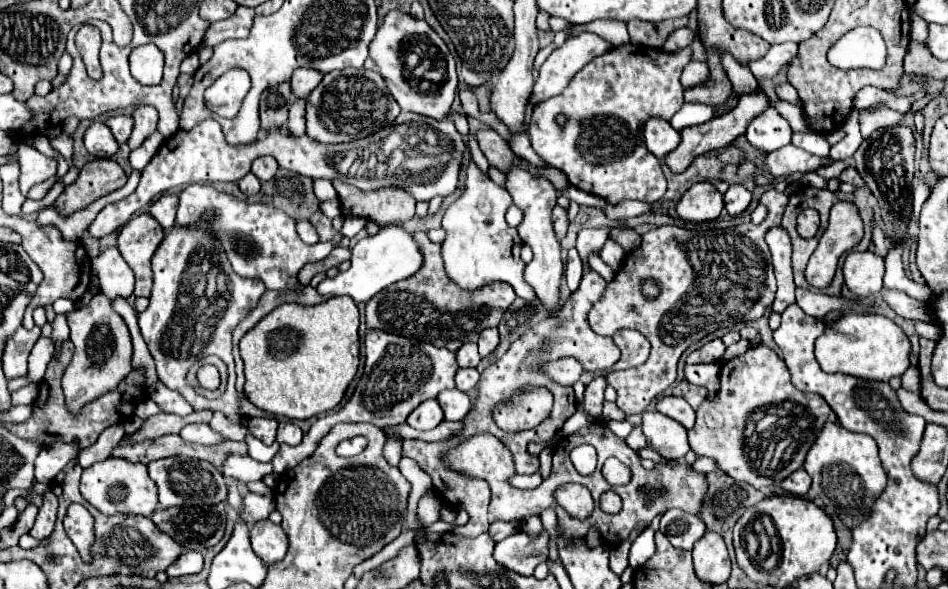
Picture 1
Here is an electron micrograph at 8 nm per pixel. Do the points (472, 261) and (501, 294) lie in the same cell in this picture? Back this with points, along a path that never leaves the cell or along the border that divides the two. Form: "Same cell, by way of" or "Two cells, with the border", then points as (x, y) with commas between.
Two cells, with the border (460, 289), (473, 292), (478, 288), (482, 288), (482, 286), (487, 286), (488, 284), (494, 282), (503, 282), (507, 285), (514, 287), (517, 297)

